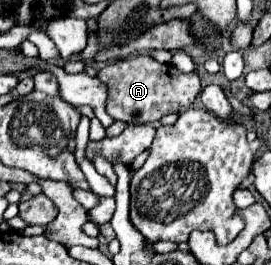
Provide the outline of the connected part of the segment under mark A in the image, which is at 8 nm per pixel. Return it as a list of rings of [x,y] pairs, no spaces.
[[[137,55],[105,65],[99,79],[107,85],[107,113],[123,123],[155,123],[167,113],[187,109],[201,91],[197,73],[181,73],[173,65],[161,65],[149,55]]]

